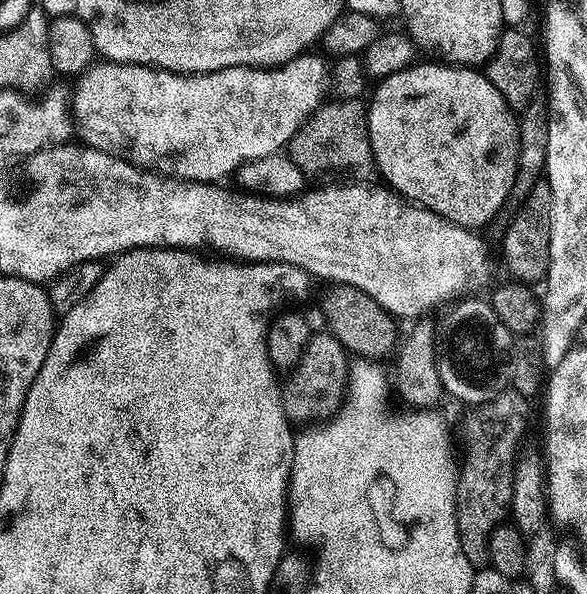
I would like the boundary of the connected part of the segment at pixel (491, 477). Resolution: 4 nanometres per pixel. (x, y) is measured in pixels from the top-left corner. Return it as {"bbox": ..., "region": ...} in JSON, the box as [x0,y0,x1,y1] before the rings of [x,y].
{"bbox":[456,390,531,566],"region":[[[507,390],[501,392],[496,398],[492,398],[488,403],[475,407],[474,412],[470,416],[470,450],[468,452],[468,462],[466,466],[461,470],[458,475],[458,501],[456,502],[456,526],[458,527],[458,533],[460,534],[460,550],[464,550],[464,558],[468,558],[468,562],[475,566],[486,566],[490,563],[490,555],[486,547],[488,546],[488,538],[490,537],[490,531],[495,526],[503,523],[507,519],[510,503],[512,502],[512,482],[514,481],[514,462],[516,455],[519,453],[520,447],[518,443],[522,440],[522,434],[526,430],[526,419],[530,416],[530,404],[531,401],[525,396],[521,396],[519,392],[513,390]]]}

